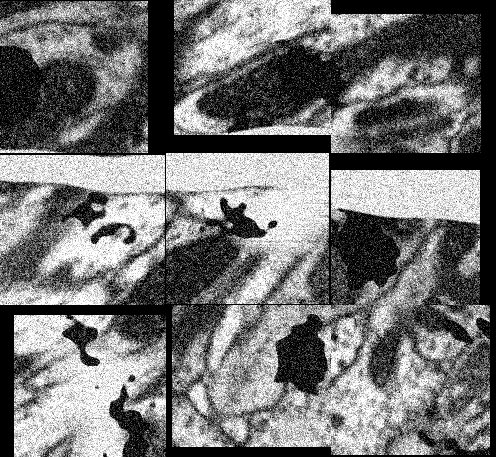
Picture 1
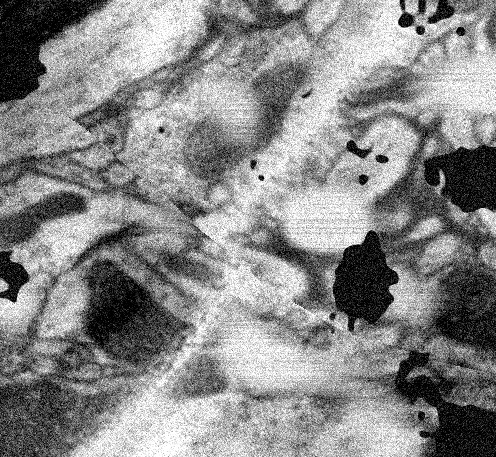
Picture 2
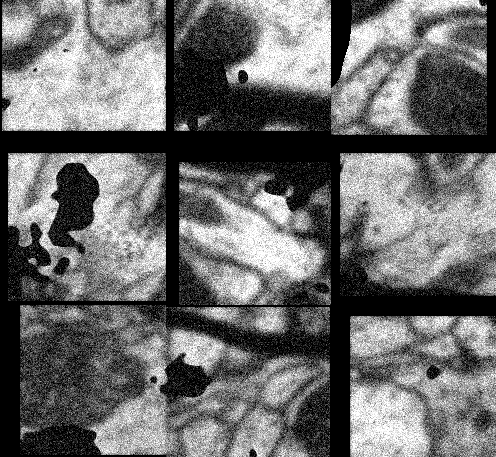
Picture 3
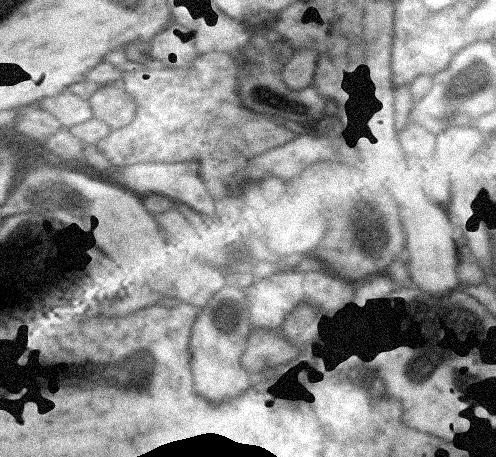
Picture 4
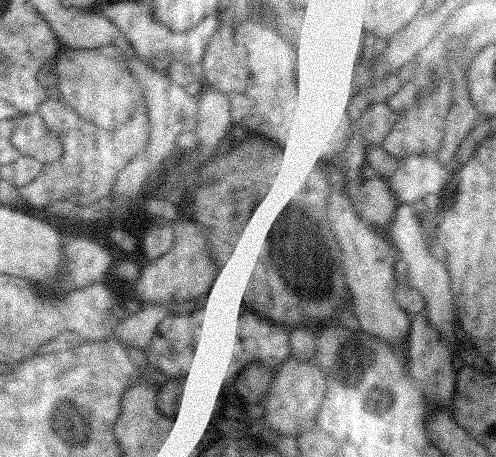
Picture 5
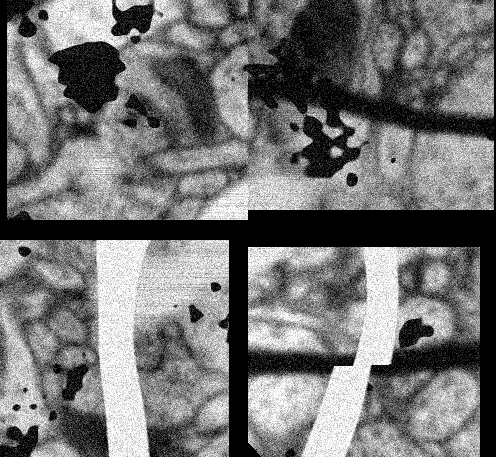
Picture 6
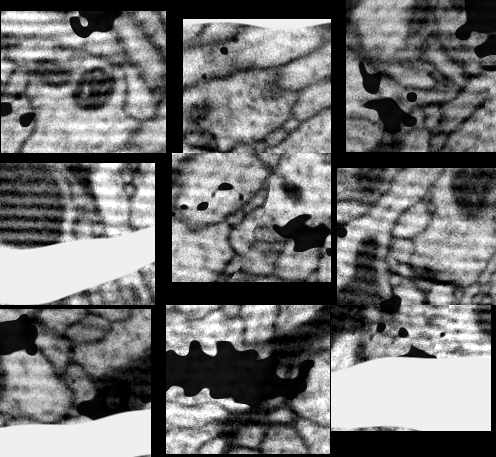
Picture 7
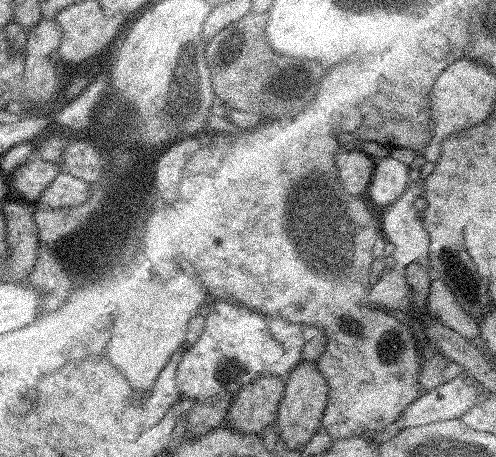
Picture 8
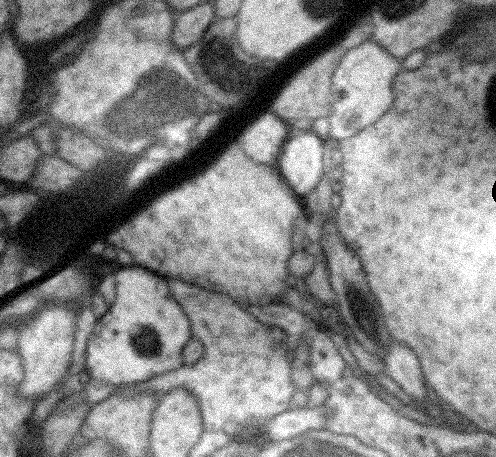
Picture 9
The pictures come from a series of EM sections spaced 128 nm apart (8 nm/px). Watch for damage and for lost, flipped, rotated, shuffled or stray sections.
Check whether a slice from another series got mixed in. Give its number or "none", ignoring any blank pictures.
1

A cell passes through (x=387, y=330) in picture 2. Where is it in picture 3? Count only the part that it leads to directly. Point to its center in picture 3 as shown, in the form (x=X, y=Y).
(x=362, y=334)

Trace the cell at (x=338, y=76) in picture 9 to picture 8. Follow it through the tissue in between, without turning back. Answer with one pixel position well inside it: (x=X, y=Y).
(x=465, y=93)

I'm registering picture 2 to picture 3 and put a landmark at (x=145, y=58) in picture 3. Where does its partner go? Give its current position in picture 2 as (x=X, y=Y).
(x=291, y=420)

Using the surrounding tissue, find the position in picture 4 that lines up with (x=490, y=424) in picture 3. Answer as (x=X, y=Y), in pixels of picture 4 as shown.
(x=393, y=445)

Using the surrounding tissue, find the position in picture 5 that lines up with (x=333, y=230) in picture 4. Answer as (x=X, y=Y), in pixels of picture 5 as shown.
(x=269, y=266)

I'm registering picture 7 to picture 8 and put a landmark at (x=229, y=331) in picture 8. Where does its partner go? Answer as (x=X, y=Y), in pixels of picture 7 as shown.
(x=287, y=172)

